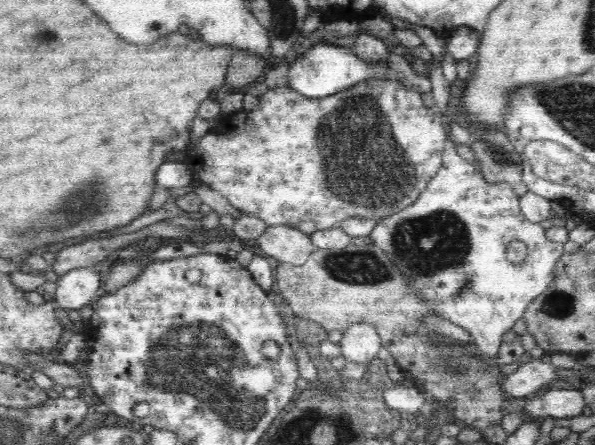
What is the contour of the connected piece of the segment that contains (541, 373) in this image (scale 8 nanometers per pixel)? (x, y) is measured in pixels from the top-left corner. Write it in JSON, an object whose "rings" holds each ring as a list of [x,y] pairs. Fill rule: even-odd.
{"rings":[[[532,358],[516,371],[504,376],[503,388],[514,398],[528,397],[556,379],[557,368],[551,362]]]}

